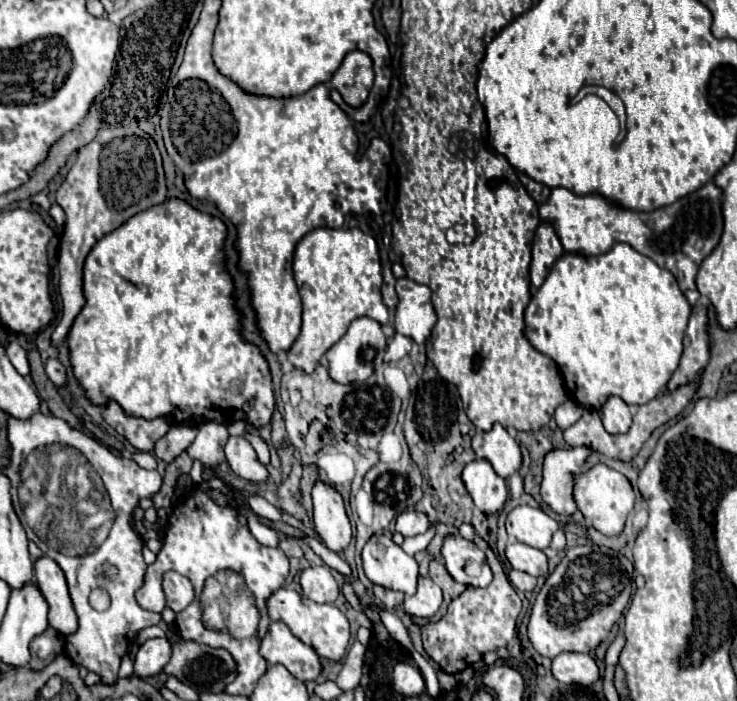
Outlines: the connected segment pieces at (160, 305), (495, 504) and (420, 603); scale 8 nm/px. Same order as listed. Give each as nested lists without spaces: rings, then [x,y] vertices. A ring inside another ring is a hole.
[[[168,198],[164,204],[156,204],[144,212],[138,212],[136,216],[128,218],[120,228],[114,232],[108,232],[108,236],[100,238],[94,248],[90,250],[86,264],[84,264],[84,296],[86,306],[76,316],[70,332],[68,332],[68,348],[70,348],[70,362],[74,376],[86,390],[86,396],[92,404],[106,404],[108,400],[116,400],[126,414],[142,416],[142,418],[156,418],[156,416],[174,416],[172,424],[202,424],[208,420],[230,424],[234,420],[246,420],[252,426],[264,426],[272,420],[274,410],[274,390],[272,390],[272,376],[266,358],[262,356],[260,348],[252,342],[248,342],[242,334],[242,312],[236,308],[236,286],[226,270],[226,254],[224,254],[224,242],[228,236],[226,224],[218,216],[210,216],[206,212],[200,212],[192,208],[188,202],[180,198]]]
[[[472,460],[470,464],[466,464],[464,472],[462,472],[462,480],[474,500],[474,504],[486,512],[486,514],[494,514],[498,510],[502,510],[506,498],[508,498],[508,488],[506,488],[506,480],[502,476],[496,476],[492,464],[488,464],[488,460]]]
[[[426,576],[426,578],[418,578],[418,592],[404,600],[404,610],[410,616],[428,618],[438,612],[440,604],[442,604],[440,588]]]

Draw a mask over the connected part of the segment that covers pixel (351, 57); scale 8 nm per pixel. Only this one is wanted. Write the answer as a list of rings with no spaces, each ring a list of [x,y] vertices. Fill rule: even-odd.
[[[360,50],[350,52],[330,80],[332,88],[336,88],[342,94],[344,102],[348,102],[354,108],[358,108],[366,100],[372,82],[374,82],[372,58]]]

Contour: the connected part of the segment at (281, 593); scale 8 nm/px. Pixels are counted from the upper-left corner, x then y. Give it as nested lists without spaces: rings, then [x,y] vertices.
[[[278,588],[266,600],[266,606],[268,606],[268,616],[272,620],[282,620],[298,640],[312,646],[318,654],[322,654],[324,660],[340,662],[344,658],[350,640],[350,624],[344,612],[338,610],[334,604],[316,604],[290,588]]]

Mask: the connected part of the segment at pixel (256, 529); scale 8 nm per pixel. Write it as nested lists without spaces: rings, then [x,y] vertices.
[[[250,516],[250,518],[248,518],[248,528],[250,528],[252,536],[254,536],[260,544],[264,544],[264,546],[278,546],[278,544],[280,544],[280,538],[278,538],[276,530],[260,524],[260,522],[256,520],[256,516]]]

